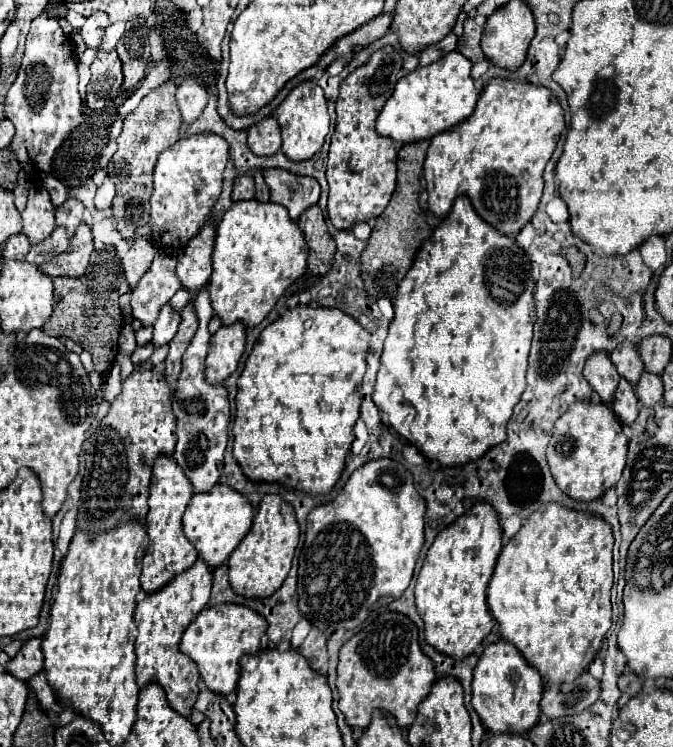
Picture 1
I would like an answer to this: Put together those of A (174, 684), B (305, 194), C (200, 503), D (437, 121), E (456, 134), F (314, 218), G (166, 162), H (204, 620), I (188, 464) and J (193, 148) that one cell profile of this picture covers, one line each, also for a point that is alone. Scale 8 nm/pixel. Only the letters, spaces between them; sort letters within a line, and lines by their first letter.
A
B
C
D
E
F
G J
H
I

